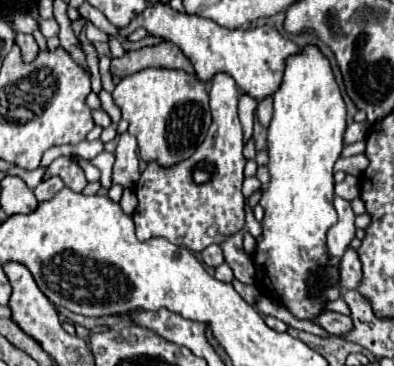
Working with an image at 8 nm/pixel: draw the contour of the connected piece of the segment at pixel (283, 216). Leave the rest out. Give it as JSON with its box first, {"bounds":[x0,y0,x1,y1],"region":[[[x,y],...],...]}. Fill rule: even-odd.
{"bounds":[254,46,346,322],"region":[[[306,46],[300,54],[288,58],[286,62],[286,72],[284,72],[284,80],[282,80],[282,86],[280,90],[274,94],[274,116],[272,116],[272,122],[268,126],[268,156],[270,156],[270,162],[268,162],[268,172],[270,172],[270,182],[260,198],[260,206],[264,208],[264,218],[262,218],[262,240],[256,242],[256,248],[254,248],[254,264],[256,264],[256,286],[260,288],[260,292],[264,292],[266,296],[274,298],[276,302],[284,304],[292,316],[296,316],[298,320],[310,320],[310,322],[316,322],[318,316],[322,312],[326,312],[326,304],[332,302],[332,300],[338,300],[342,298],[342,292],[340,292],[340,268],[336,266],[328,266],[328,246],[326,246],[326,232],[330,230],[330,226],[334,226],[334,222],[338,222],[338,216],[336,216],[336,210],[332,206],[332,200],[334,200],[334,164],[336,160],[340,158],[342,154],[342,148],[344,148],[344,130],[346,130],[346,106],[344,106],[344,100],[342,100],[342,94],[340,94],[340,88],[334,80],[334,74],[332,74],[332,68],[330,68],[330,62],[324,58],[324,54],[316,48],[316,46]]]}

